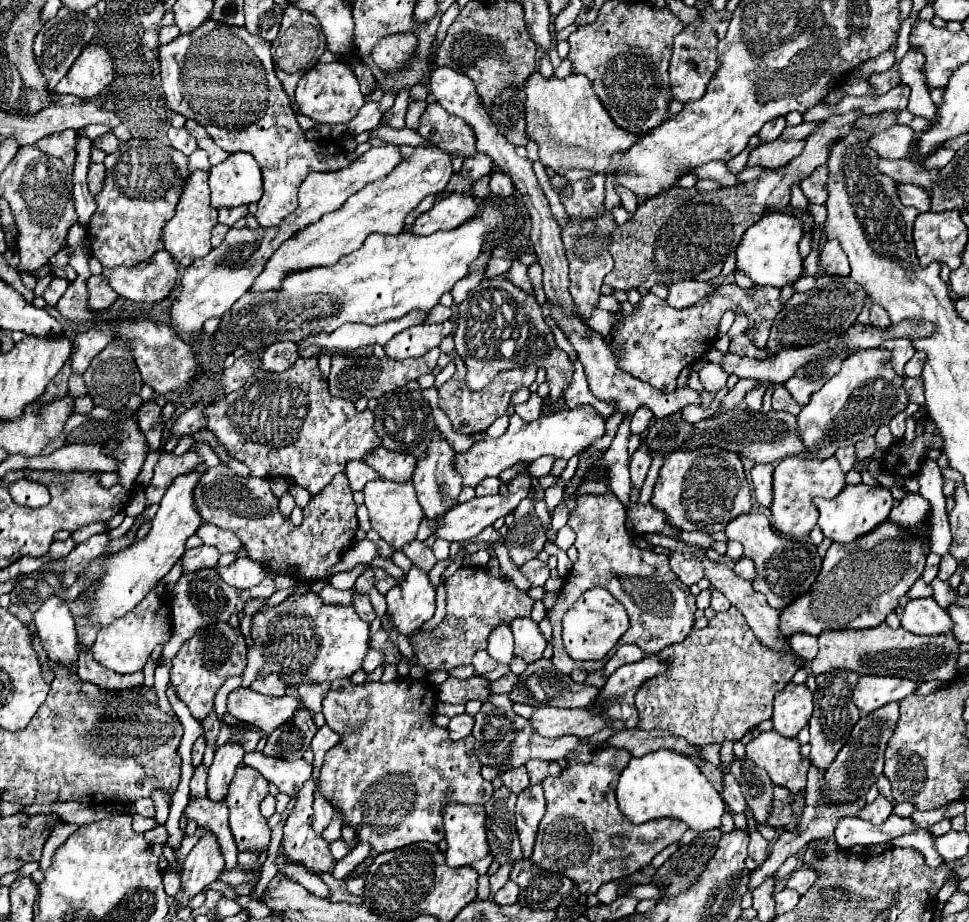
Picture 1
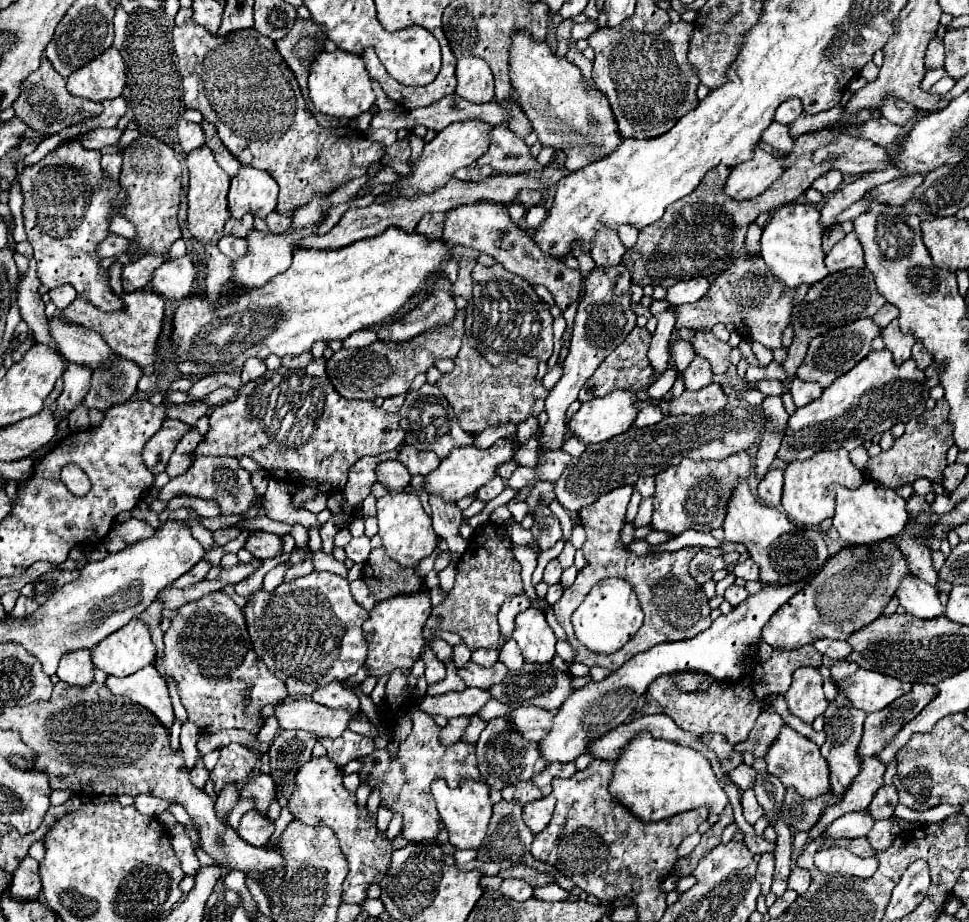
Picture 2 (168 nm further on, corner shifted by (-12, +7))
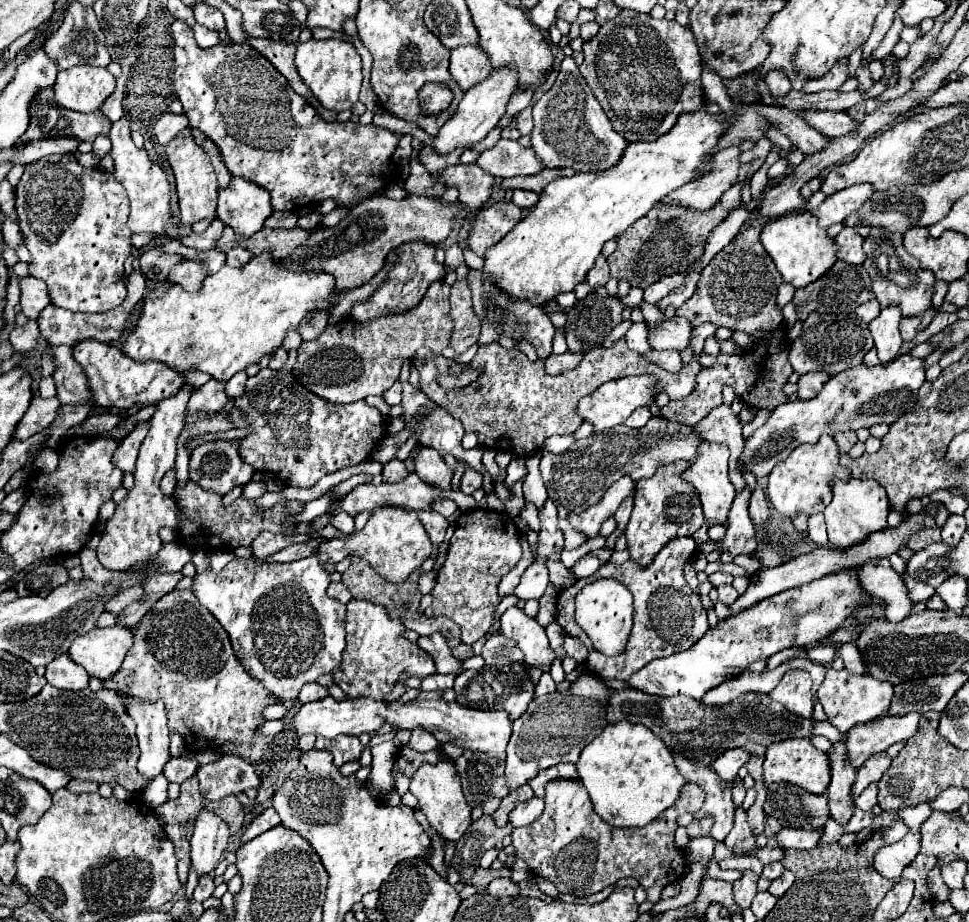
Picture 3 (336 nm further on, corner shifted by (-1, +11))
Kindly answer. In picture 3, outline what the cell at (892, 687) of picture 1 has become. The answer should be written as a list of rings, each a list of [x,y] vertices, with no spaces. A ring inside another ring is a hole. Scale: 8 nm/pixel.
[[[826,669],[826,677],[824,677],[822,685],[818,687],[816,695],[826,711],[828,721],[840,733],[846,733],[856,723],[868,723],[872,719],[884,717],[884,713],[888,711],[890,699],[894,695],[894,689],[892,689],[890,681],[878,681],[870,673],[856,675],[856,673],[850,673],[848,669],[840,669],[840,671]]]

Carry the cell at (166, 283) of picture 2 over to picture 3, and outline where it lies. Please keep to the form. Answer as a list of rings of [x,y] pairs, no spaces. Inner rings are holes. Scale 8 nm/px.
[[[182,259],[178,265],[172,267],[168,281],[176,283],[188,291],[196,291],[196,289],[200,289],[200,281],[204,281],[204,277],[206,277],[206,273],[198,267],[196,261]]]

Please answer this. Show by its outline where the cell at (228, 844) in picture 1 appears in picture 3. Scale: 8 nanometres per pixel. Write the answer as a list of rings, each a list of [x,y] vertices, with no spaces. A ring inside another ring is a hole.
[[[268,807],[268,809],[264,809],[258,817],[254,817],[254,819],[244,827],[240,841],[246,843],[246,841],[254,839],[256,835],[260,835],[260,833],[272,829],[272,825],[278,825],[278,823],[280,823],[280,817],[276,815],[276,811],[274,811],[272,807]]]

